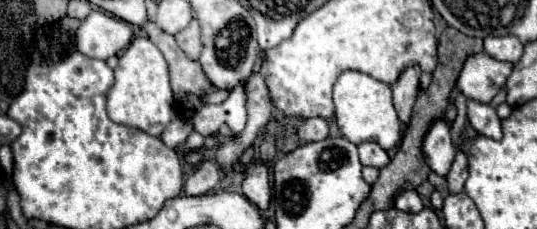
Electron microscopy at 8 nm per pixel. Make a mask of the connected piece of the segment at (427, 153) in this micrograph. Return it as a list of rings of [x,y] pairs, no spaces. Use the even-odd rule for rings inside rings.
[[[444,118],[432,120],[430,128],[422,140],[422,154],[426,164],[438,174],[438,176],[446,176],[454,156],[456,156],[456,148],[452,144],[450,138],[450,128],[446,124]]]

